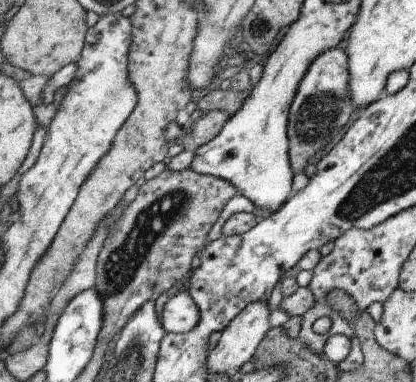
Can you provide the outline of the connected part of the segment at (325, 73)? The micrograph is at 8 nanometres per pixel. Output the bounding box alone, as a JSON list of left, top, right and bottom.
[287,47,356,174]

